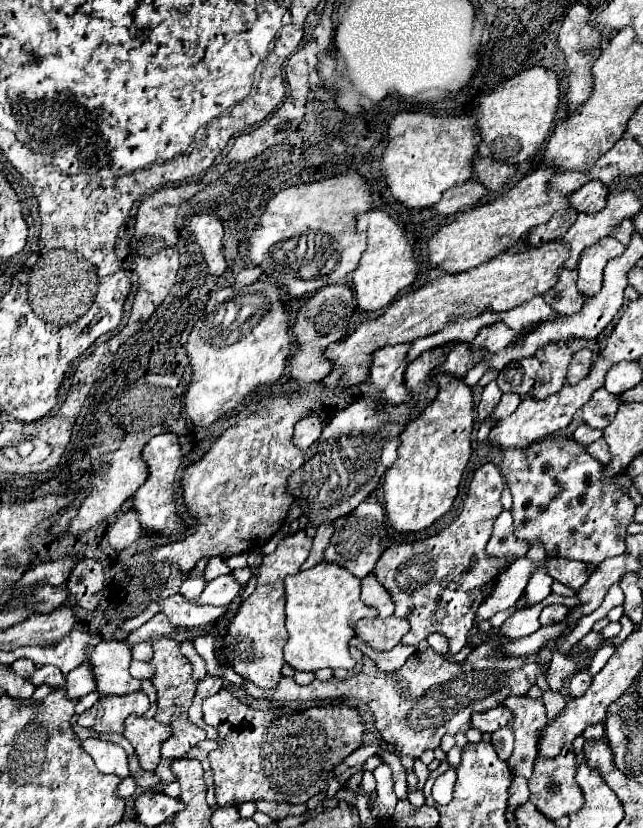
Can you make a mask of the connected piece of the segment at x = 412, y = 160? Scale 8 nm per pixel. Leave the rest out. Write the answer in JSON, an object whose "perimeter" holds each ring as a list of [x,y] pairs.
{"perimeter":[[[399,112],[397,116],[393,116],[393,120],[389,122],[389,130],[387,130],[387,146],[385,146],[385,150],[383,150],[383,156],[381,156],[381,174],[385,176],[385,184],[387,184],[387,190],[389,190],[389,194],[399,202],[399,204],[403,204],[403,206],[407,206],[407,208],[427,208],[427,206],[433,206],[433,204],[437,204],[439,200],[441,200],[441,194],[445,192],[445,190],[449,190],[449,188],[453,188],[453,186],[457,186],[457,184],[463,184],[463,182],[467,182],[469,178],[471,178],[471,164],[473,164],[473,158],[475,158],[475,154],[477,154],[477,144],[481,142],[481,136],[479,136],[479,132],[477,132],[477,128],[475,128],[475,118],[471,118],[471,116],[431,116],[431,114],[421,114],[421,112]]]}

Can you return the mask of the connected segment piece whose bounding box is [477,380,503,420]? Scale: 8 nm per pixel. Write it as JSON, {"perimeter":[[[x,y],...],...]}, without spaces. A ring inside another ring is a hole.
{"perimeter":[[[491,380],[491,382],[483,388],[483,394],[481,394],[481,400],[479,400],[479,406],[477,406],[477,418],[479,418],[479,420],[485,420],[485,418],[493,412],[493,408],[497,406],[501,394],[503,394],[503,392],[499,390],[499,386],[497,386],[495,380]]]}

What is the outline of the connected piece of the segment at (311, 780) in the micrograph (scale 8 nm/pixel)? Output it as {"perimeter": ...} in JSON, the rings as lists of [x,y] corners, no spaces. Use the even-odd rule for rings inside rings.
{"perimeter":[[[219,690],[203,702],[205,722],[219,732],[217,748],[209,752],[209,764],[213,770],[215,794],[219,806],[231,806],[241,802],[255,802],[259,798],[271,802],[305,804],[311,796],[327,790],[327,774],[343,762],[363,740],[363,720],[349,706],[319,706],[307,710],[295,710],[289,706],[277,706],[269,710],[255,710],[237,700],[229,690]],[[329,758],[329,766],[321,766]]]}

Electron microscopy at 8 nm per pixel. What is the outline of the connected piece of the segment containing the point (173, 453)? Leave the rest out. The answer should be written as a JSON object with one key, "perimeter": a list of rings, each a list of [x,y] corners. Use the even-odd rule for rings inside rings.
{"perimeter":[[[159,434],[151,438],[143,448],[143,462],[149,468],[147,482],[131,496],[133,510],[139,516],[139,524],[143,530],[153,530],[161,536],[177,536],[183,532],[183,522],[177,516],[175,504],[173,504],[173,484],[175,484],[175,472],[183,462],[181,444],[177,440],[177,434]]]}

